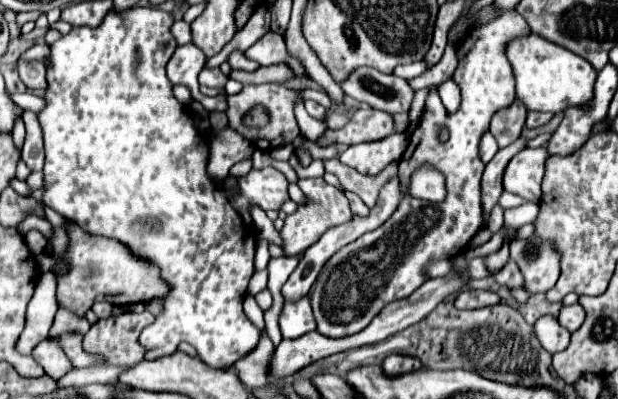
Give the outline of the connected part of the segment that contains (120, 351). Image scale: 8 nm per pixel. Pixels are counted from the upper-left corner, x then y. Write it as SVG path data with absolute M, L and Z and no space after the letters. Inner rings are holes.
M126 311L116 317L100 319L84 335L82 347L88 353L106 355L110 365L136 365L144 359L144 351L138 347L138 335L152 321L154 315L150 311Z

